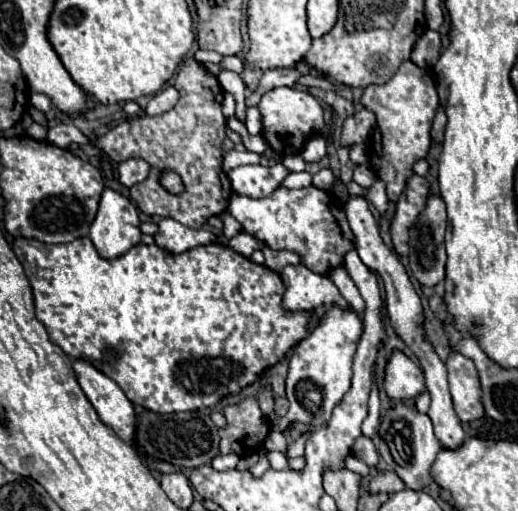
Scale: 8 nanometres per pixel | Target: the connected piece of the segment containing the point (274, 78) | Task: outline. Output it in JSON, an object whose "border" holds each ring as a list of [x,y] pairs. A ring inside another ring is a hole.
{"border":[[[299,60],[299,64],[295,64],[293,68],[275,68],[275,70],[267,70],[261,78],[261,84],[259,88],[245,100],[245,106],[251,108],[251,106],[257,106],[261,96],[267,92],[267,90],[273,90],[273,88],[279,88],[279,86],[293,86],[297,82],[297,78],[301,76],[315,76],[315,78],[327,78],[321,70],[315,70],[313,66],[309,66],[305,60]]]}

